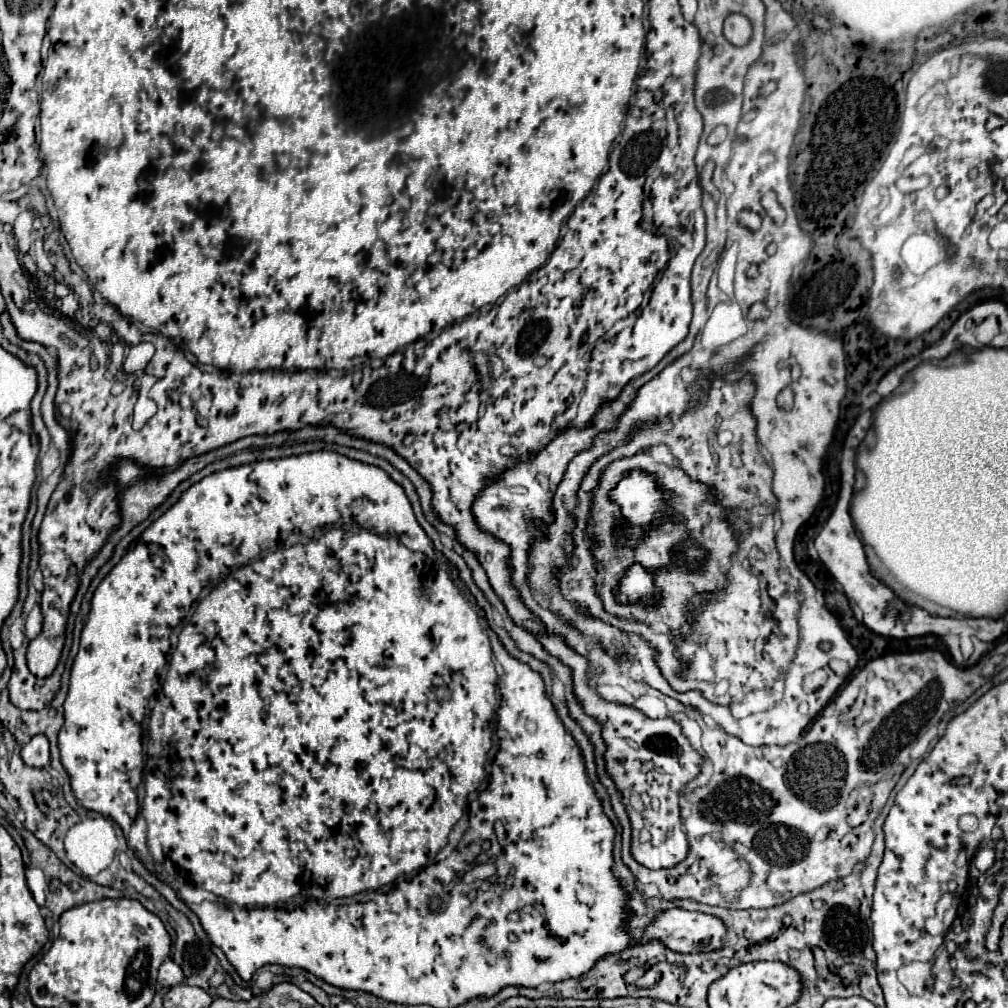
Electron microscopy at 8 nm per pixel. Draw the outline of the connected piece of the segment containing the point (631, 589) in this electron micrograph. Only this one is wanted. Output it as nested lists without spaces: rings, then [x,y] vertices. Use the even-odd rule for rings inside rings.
[[[632,563],[622,573],[614,595],[616,595],[616,601],[624,605],[642,603],[642,605],[660,607],[660,595],[656,589],[654,569],[646,569],[640,563]]]

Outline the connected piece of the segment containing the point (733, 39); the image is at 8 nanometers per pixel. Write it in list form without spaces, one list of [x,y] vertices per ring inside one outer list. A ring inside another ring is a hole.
[[[740,13],[728,15],[724,21],[724,37],[736,47],[744,47],[752,37],[752,23]]]

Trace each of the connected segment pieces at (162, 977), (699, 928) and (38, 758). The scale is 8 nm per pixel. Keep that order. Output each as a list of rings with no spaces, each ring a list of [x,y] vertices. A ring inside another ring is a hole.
[[[168,959],[168,961],[164,961],[164,963],[160,965],[158,983],[160,983],[162,987],[172,987],[172,985],[178,985],[178,983],[182,983],[182,981],[184,981],[184,973],[182,973],[182,969],[180,969],[172,959]]]
[[[670,909],[664,911],[656,917],[656,921],[644,931],[642,943],[660,939],[666,947],[678,953],[704,953],[704,951],[718,951],[724,947],[724,937],[728,933],[728,927],[722,919],[706,913],[694,913],[694,911],[684,911],[684,909]]]
[[[36,735],[30,743],[22,747],[22,759],[30,767],[48,767],[50,765],[50,743],[46,735]]]

